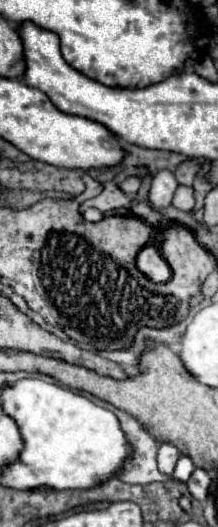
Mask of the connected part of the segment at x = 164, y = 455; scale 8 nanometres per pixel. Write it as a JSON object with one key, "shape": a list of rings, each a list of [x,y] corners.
{"shape":[[[162,442],[160,444],[160,450],[158,450],[158,468],[160,468],[162,474],[172,476],[178,458],[180,458],[180,452],[178,452],[176,446],[172,446],[168,442]]]}

